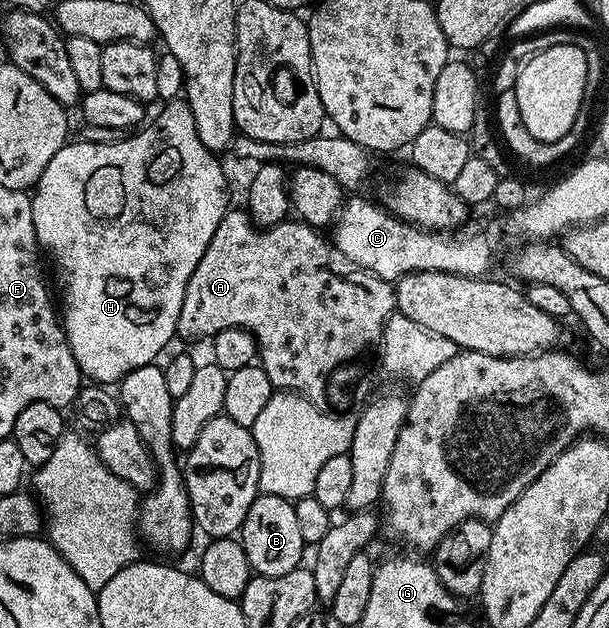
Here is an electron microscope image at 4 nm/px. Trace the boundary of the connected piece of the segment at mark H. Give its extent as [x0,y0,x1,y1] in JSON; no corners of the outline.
[30,97,230,384]

